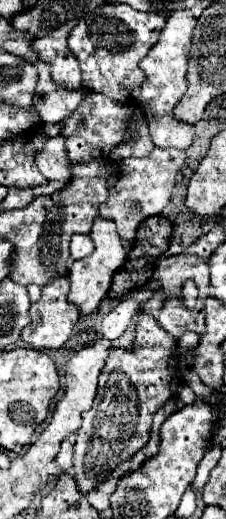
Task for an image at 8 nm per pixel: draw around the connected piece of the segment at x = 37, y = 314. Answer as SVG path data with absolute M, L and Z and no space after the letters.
M63 276L61 280L55 280L55 284L47 284L43 288L41 300L31 304L31 324L29 328L25 328L25 332L21 332L21 340L27 342L31 348L35 350L59 350L65 348L69 334L73 330L73 326L79 320L79 312L77 308L73 308L73 304L67 302L67 292L69 292L69 276Z

